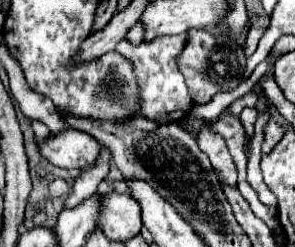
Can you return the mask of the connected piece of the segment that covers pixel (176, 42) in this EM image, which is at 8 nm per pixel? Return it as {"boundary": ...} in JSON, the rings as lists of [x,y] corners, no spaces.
{"boundary":[[[181,33],[177,37],[159,37],[159,41],[151,41],[151,45],[139,43],[135,47],[129,41],[119,41],[119,45],[115,47],[119,55],[123,55],[127,61],[133,63],[133,73],[137,77],[137,87],[141,97],[141,107],[139,107],[141,117],[155,121],[159,125],[165,125],[165,123],[181,121],[193,109],[193,99],[177,67],[177,57],[187,45],[187,39],[189,39],[189,33]]]}

